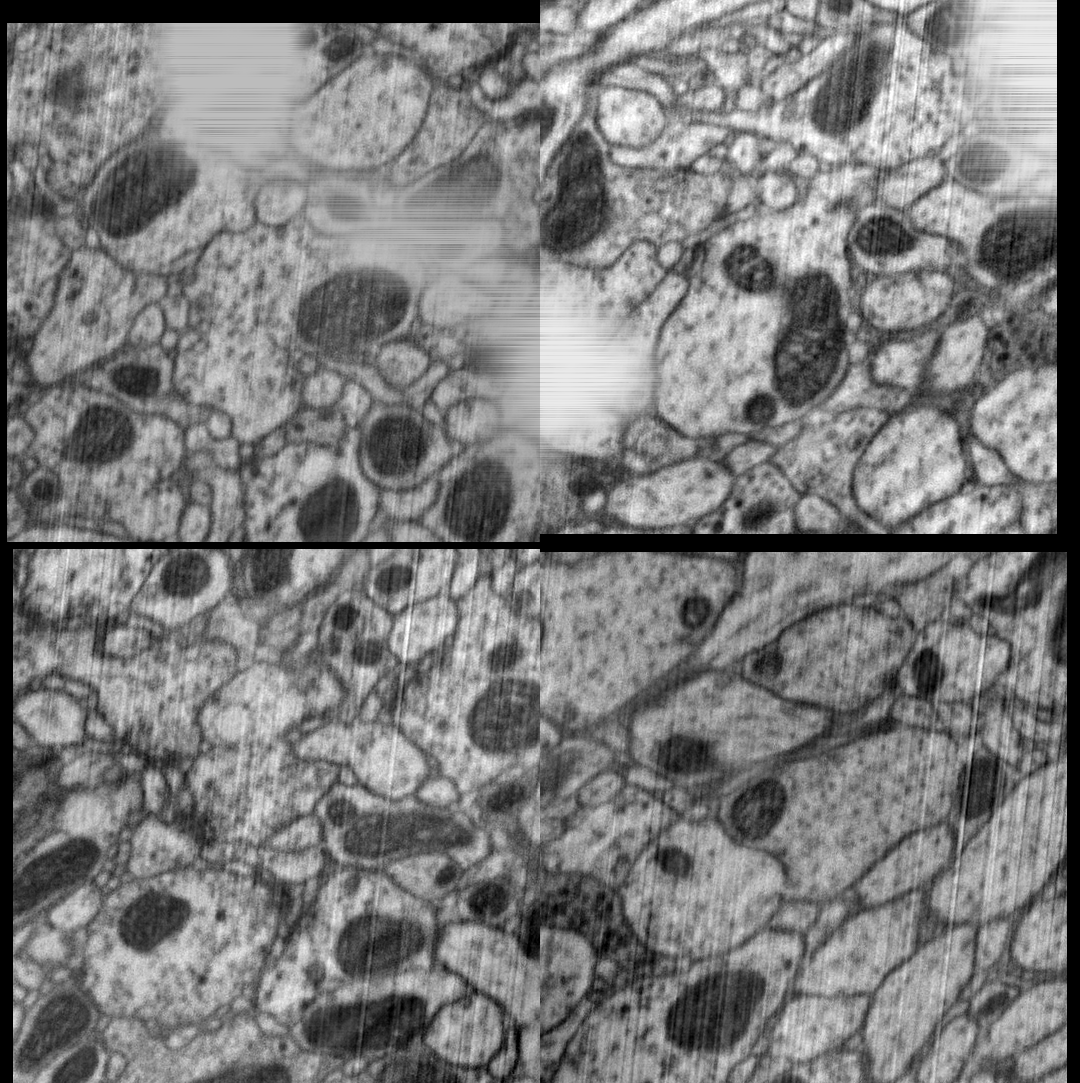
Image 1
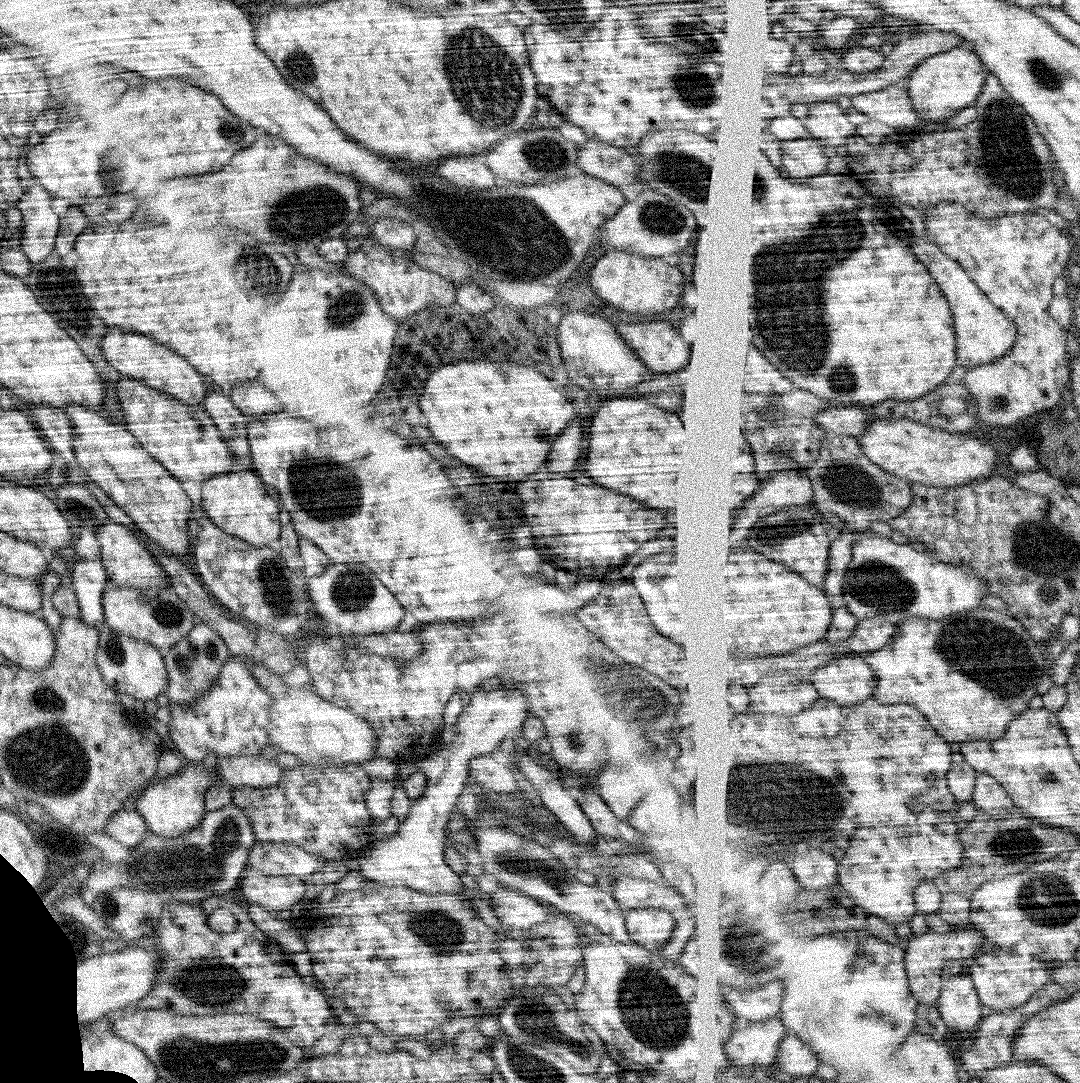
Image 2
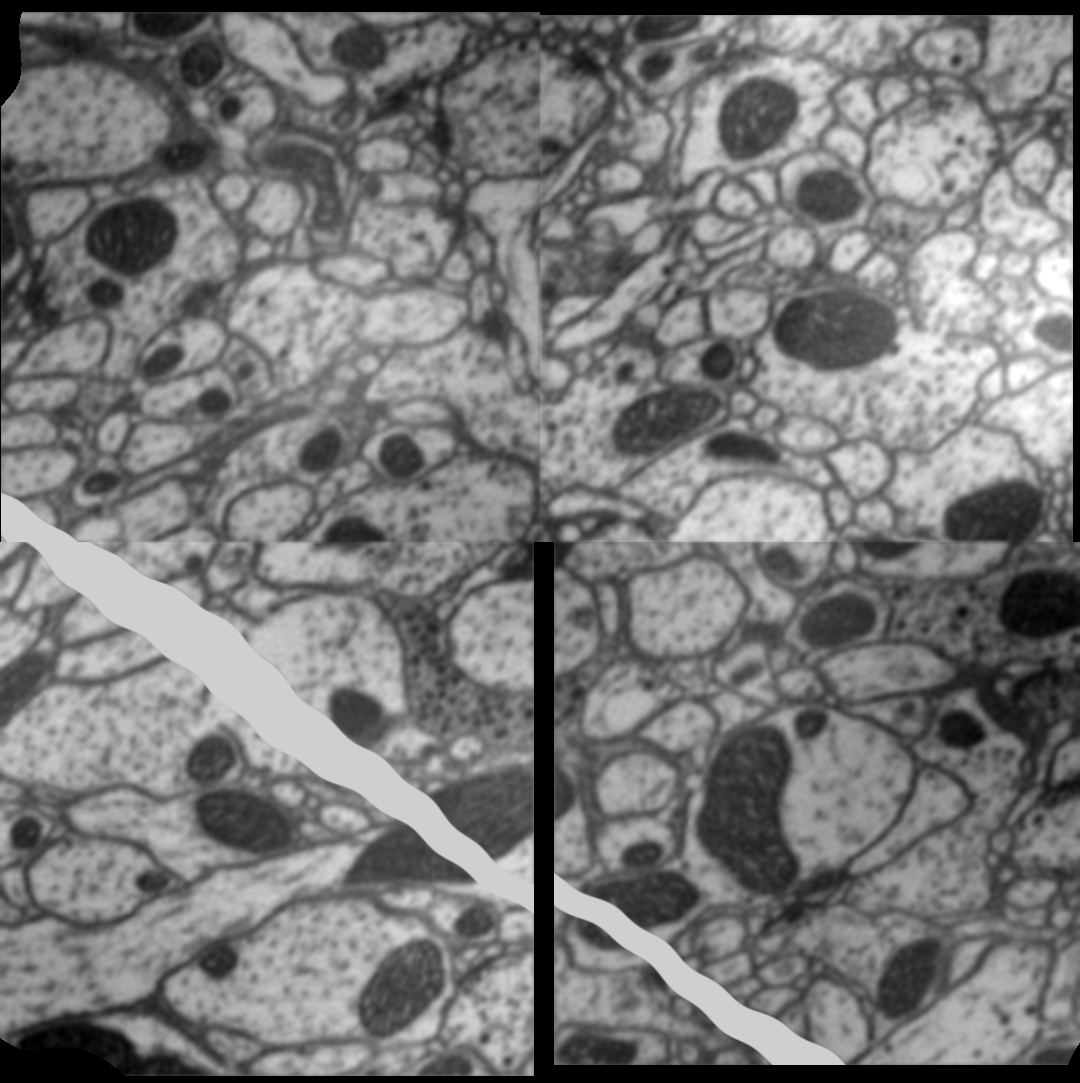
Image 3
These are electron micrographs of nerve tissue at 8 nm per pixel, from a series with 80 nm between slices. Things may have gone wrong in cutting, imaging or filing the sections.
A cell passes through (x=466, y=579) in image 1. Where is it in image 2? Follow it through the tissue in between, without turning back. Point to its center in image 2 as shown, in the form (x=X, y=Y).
(x=89, y=580)

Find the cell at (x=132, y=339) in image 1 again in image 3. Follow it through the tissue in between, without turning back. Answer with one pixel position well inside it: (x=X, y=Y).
(x=1021, y=372)

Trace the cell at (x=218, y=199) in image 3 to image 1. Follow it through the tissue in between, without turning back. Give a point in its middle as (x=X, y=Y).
(x=436, y=791)

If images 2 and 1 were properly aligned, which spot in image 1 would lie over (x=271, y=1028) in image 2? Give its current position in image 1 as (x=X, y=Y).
(x=307, y=1001)

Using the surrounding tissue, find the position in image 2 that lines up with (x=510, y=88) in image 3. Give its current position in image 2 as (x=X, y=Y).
(x=391, y=976)

